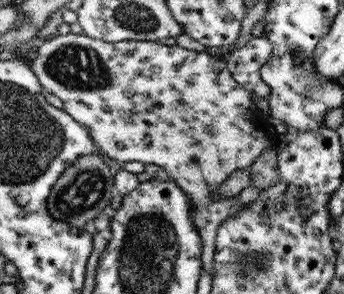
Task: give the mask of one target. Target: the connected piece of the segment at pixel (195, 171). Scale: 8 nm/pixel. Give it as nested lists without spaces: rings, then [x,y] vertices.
[[[68,32],[65,35],[53,35],[49,39],[45,39],[43,43],[40,43],[35,49],[35,59],[31,61],[31,66],[29,67],[43,91],[58,97],[59,101],[61,101],[62,110],[71,116],[73,121],[87,128],[92,144],[96,145],[100,155],[119,161],[121,165],[126,161],[139,161],[139,163],[151,163],[151,165],[157,165],[157,167],[162,167],[166,170],[174,184],[179,186],[179,189],[182,189],[189,197],[189,205],[192,208],[192,222],[199,232],[202,243],[200,264],[203,271],[212,273],[216,229],[228,217],[236,215],[238,211],[244,210],[245,207],[235,198],[215,199],[213,201],[213,199],[209,199],[209,195],[214,193],[231,174],[234,174],[235,170],[249,167],[265,148],[273,148],[273,138],[269,137],[274,137],[273,130],[267,126],[267,119],[254,107],[251,107],[250,93],[243,89],[243,86],[239,85],[227,71],[225,60],[221,57],[211,57],[206,51],[197,52],[176,45],[169,46],[163,44],[162,41],[107,42],[96,40],[83,34],[71,34]]]

